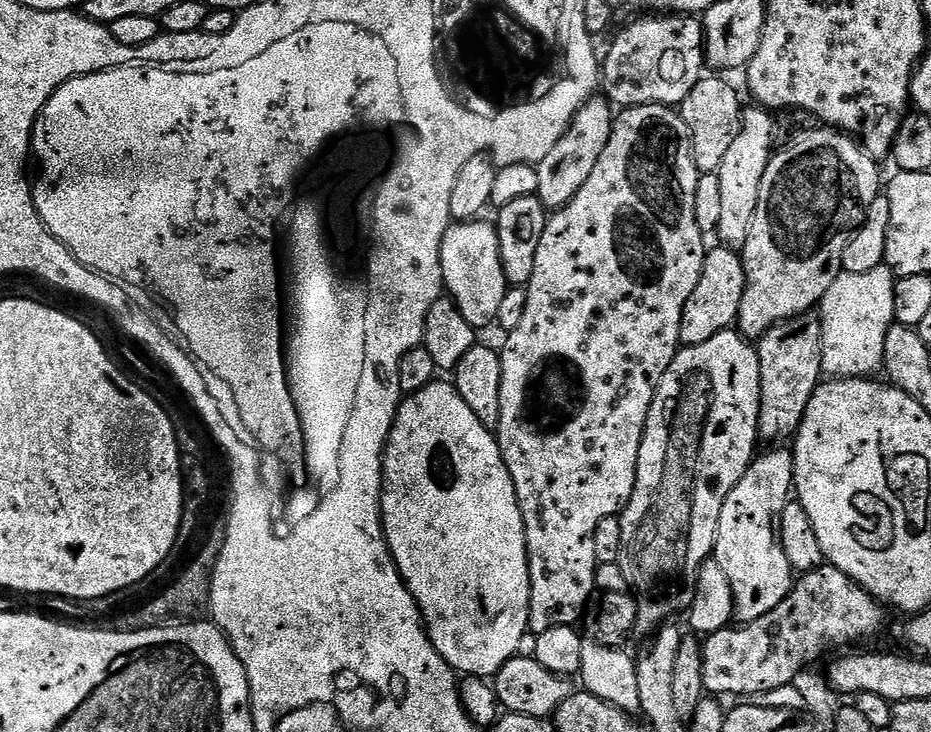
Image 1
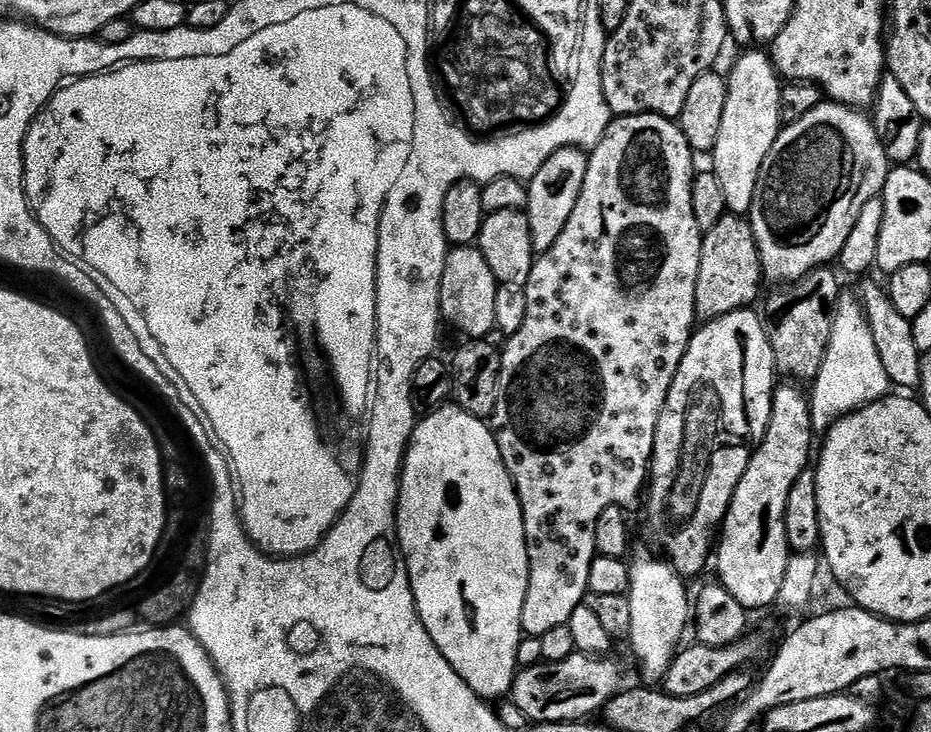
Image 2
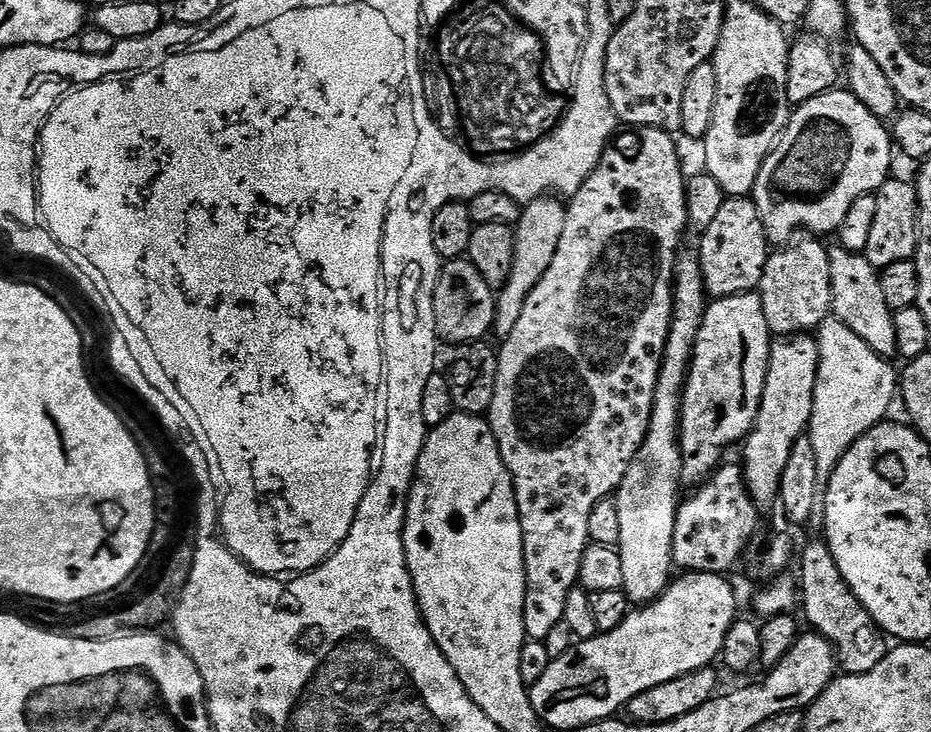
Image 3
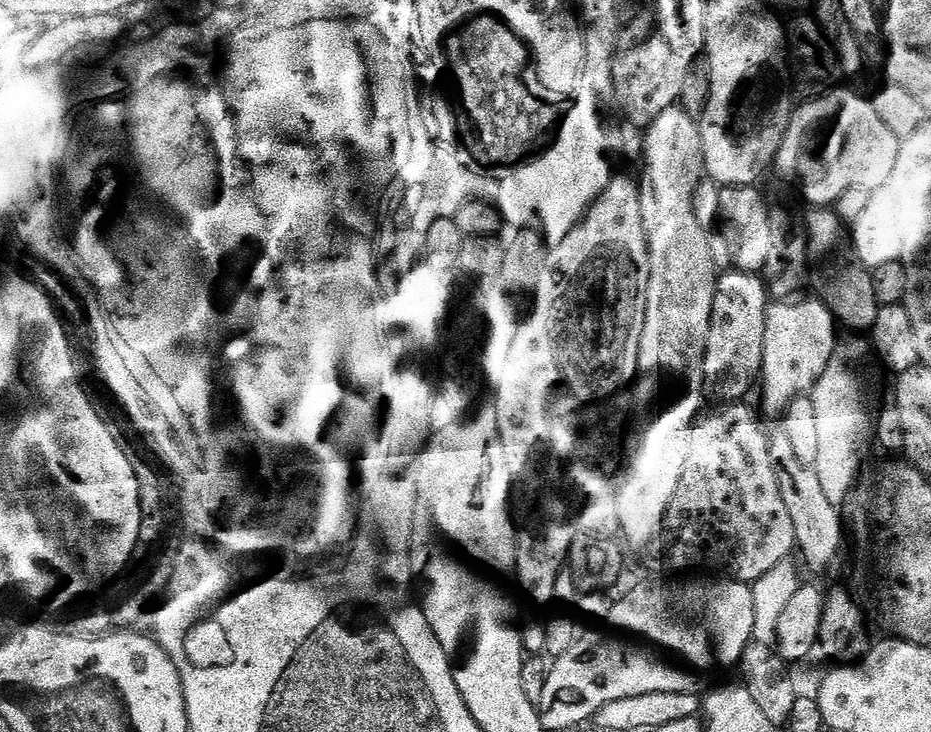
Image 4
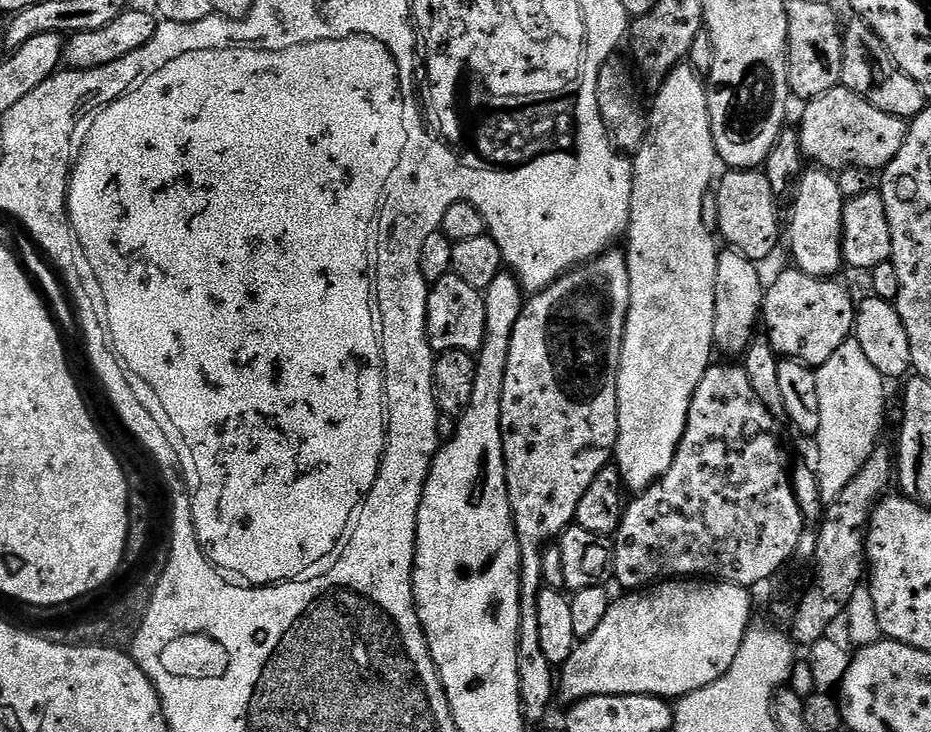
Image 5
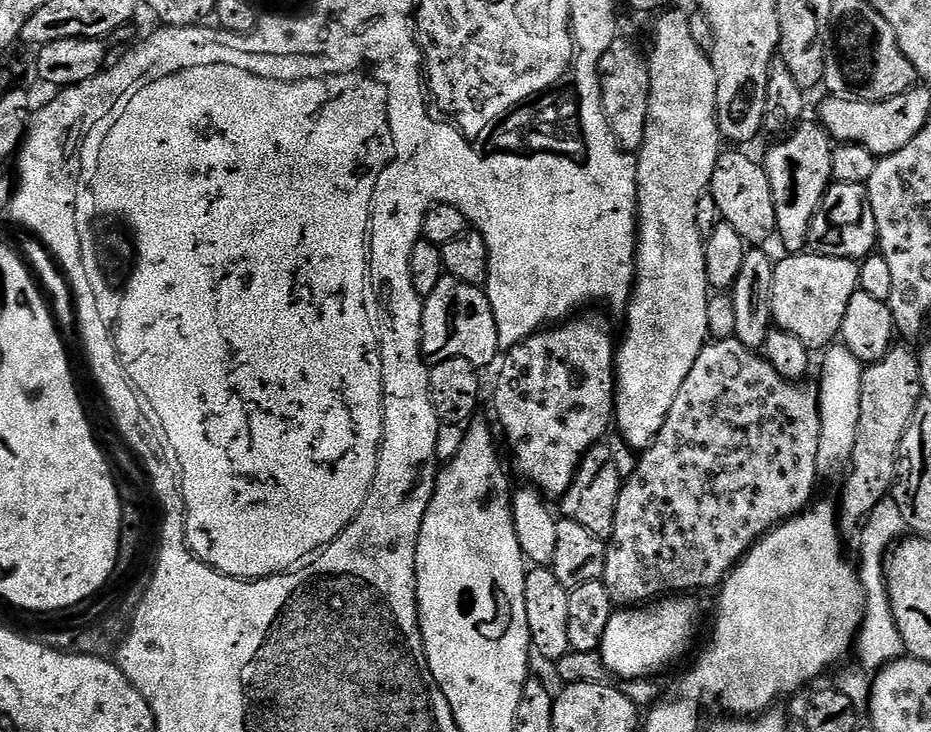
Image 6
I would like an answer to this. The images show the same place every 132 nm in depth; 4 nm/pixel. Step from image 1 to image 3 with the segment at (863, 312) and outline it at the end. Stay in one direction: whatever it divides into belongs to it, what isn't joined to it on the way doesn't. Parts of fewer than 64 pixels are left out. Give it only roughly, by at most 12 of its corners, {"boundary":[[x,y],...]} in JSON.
{"boundary":[[850,326],[818,329],[807,435],[826,482],[881,423],[898,372]]}

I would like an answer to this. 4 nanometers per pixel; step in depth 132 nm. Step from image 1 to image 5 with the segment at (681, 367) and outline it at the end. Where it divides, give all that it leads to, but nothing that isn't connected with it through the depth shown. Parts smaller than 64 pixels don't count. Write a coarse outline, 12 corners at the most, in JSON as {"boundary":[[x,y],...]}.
{"boundary":[[716,258],[715,347],[739,357],[764,311],[757,261]]}

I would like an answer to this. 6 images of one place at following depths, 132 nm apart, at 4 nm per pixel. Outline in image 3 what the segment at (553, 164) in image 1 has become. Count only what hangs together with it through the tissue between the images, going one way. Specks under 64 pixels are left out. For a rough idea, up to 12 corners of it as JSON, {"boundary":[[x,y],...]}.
{"boundary":[[565,201],[523,205],[514,270],[496,298],[495,335],[514,330],[530,290],[550,270]]}

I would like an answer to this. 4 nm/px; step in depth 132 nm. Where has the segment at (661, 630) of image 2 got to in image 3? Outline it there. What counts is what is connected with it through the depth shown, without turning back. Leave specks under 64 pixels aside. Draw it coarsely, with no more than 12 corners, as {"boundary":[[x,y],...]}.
{"boundary":[[699,259],[676,266],[650,430],[614,493],[622,590],[674,576],[680,397],[704,320]]}

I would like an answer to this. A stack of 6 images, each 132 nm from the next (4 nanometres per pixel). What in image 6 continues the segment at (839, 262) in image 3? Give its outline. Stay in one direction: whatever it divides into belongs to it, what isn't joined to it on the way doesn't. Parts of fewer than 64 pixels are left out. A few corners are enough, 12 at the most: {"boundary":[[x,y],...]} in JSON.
{"boundary":[[795,125],[762,163],[776,232],[807,233],[834,141]]}

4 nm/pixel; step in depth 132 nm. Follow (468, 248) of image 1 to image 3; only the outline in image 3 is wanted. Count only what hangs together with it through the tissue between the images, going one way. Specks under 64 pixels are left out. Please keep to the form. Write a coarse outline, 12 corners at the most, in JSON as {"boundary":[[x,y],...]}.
{"boundary":[[467,260],[434,286],[436,335],[463,346],[496,323],[497,293]]}

